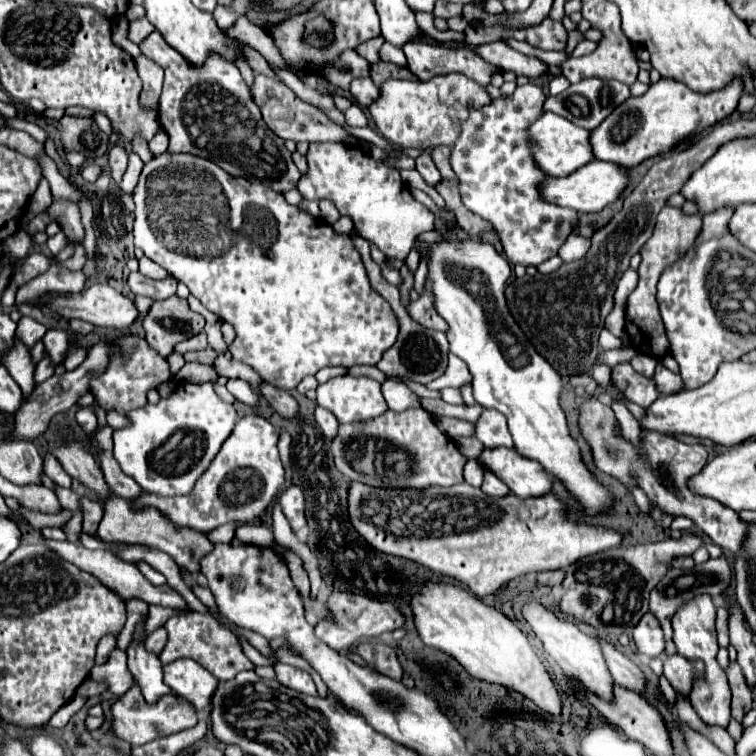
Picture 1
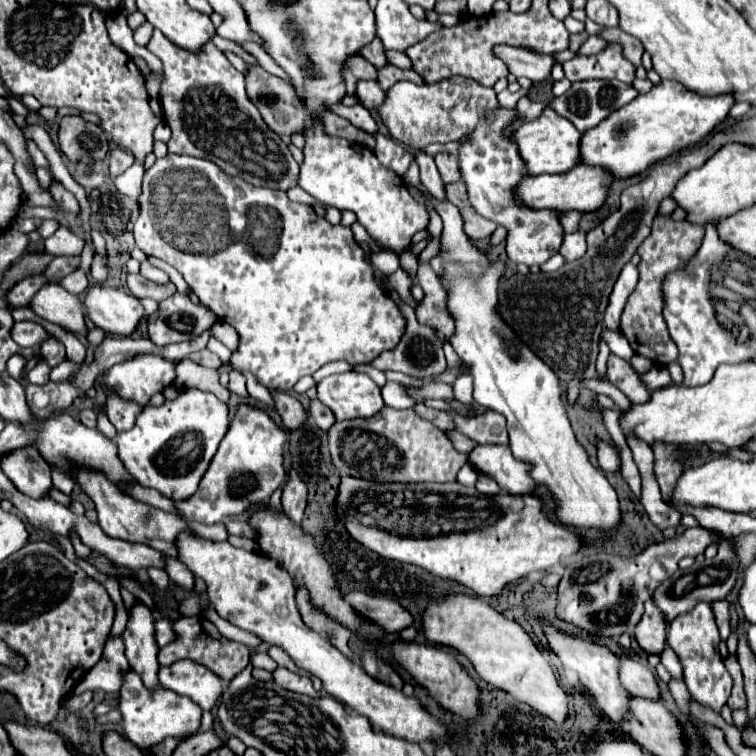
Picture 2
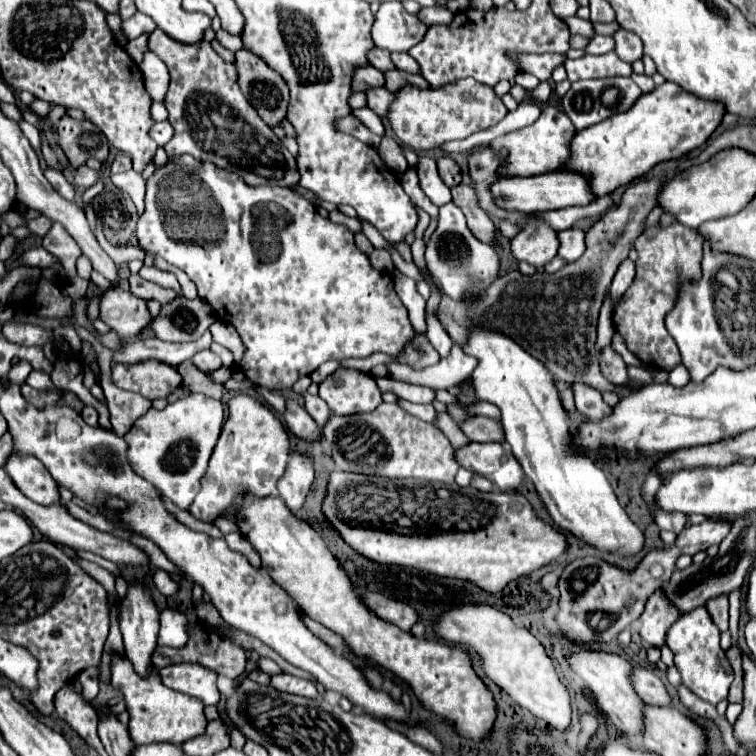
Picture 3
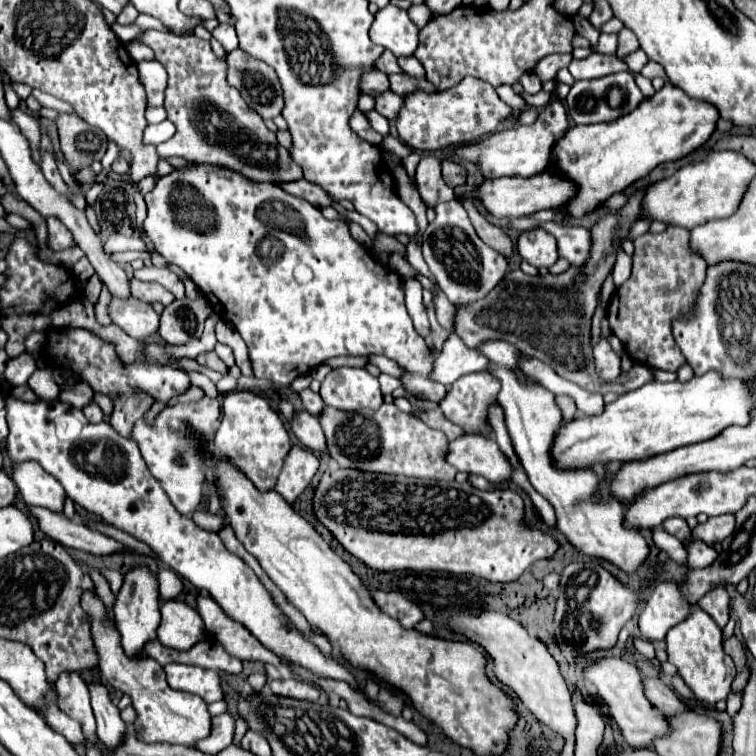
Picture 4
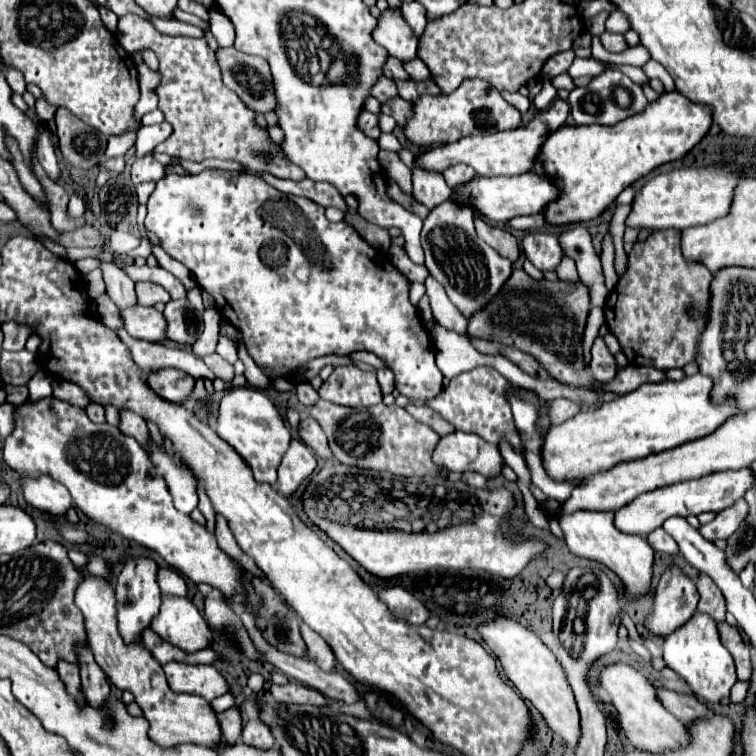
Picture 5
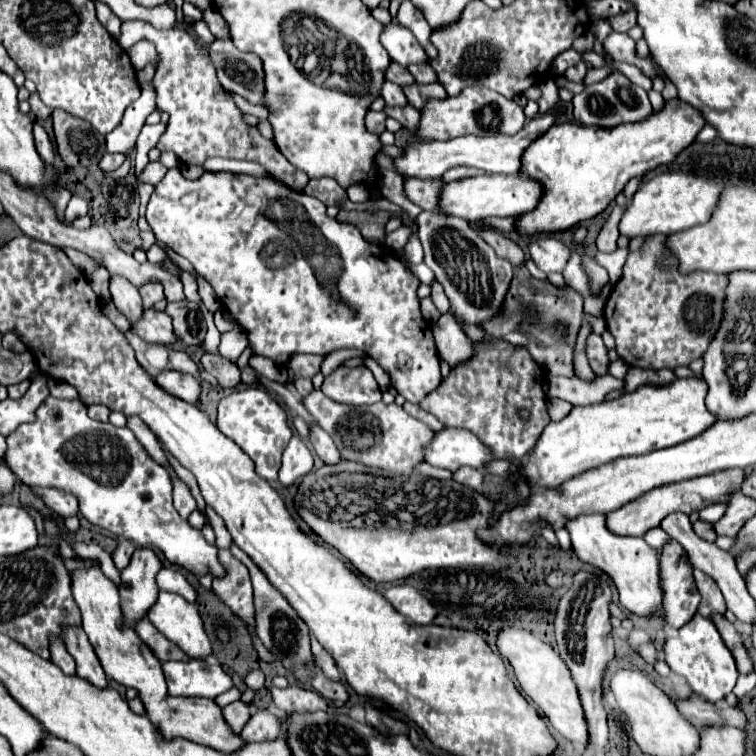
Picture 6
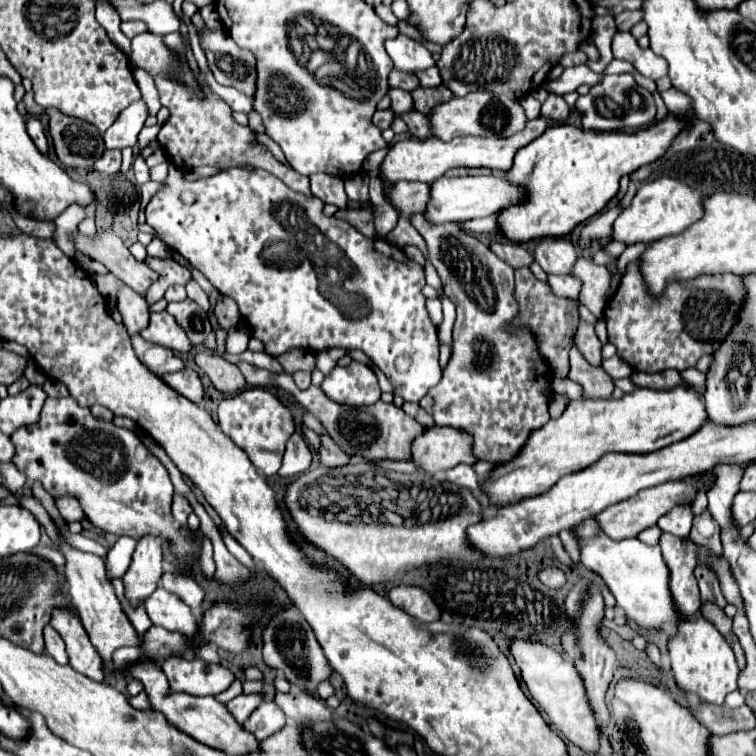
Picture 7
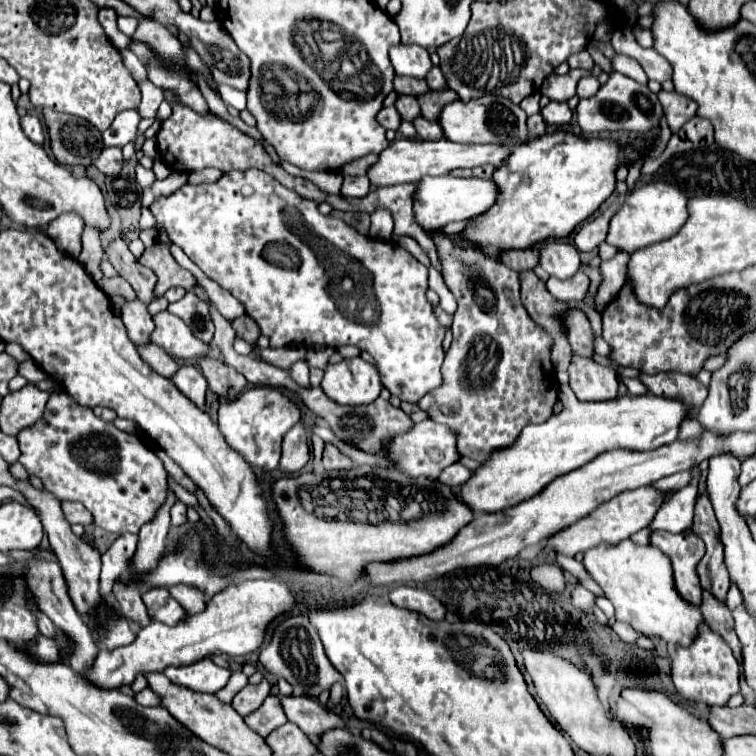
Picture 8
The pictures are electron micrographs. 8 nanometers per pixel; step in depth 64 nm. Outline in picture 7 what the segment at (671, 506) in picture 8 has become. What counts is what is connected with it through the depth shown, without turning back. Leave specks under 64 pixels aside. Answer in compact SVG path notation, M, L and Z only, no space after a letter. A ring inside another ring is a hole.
M674 506L674 510L670 510L670 514L662 516L658 520L658 528L662 532L674 534L678 538L688 538L690 528L692 528L692 506Z

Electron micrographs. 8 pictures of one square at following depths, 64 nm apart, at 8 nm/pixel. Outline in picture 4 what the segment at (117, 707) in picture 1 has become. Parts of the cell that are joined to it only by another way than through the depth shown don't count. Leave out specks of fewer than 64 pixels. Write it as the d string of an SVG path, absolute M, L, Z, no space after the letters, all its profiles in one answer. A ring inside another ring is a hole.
M94 590L82 592L80 604L86 610L86 614L90 614L92 618L90 630L92 630L92 640L98 654L98 668L102 672L102 678L106 678L110 686L122 690L132 698L132 706L138 712L136 730L140 738L144 742L166 742L166 744L186 744L186 746L194 746L194 742L208 738L212 730L212 716L208 712L206 702L202 702L202 698L198 698L196 694L170 690L162 666L154 662L150 656L142 654L138 658L130 658L122 650L114 620L108 616L102 598Z

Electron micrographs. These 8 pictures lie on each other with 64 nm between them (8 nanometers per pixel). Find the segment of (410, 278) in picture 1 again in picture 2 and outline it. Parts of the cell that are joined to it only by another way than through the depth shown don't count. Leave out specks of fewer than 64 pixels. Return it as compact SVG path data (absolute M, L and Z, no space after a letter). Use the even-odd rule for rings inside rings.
M410 246L400 254L400 266L401 268L406 268L408 272L410 272L410 278L412 280L412 286L417 284L418 281L416 279L416 273L418 268L418 262L416 262L416 258L414 258L414 254L412 254L412 250L410 250Z

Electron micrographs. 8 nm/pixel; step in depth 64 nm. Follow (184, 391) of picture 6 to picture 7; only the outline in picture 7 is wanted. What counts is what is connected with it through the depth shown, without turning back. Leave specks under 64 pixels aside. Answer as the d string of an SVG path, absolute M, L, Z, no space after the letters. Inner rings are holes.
M184 368L180 372L172 372L172 374L164 374L162 380L172 386L178 394L186 396L188 400L192 400L194 404L200 404L204 398L204 386L202 380L198 376L196 370L192 368Z

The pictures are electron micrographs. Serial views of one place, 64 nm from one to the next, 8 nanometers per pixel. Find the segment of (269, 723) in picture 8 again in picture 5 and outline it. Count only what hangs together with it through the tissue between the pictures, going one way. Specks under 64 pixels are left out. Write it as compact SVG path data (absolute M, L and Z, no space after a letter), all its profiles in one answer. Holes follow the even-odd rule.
M252 718L242 730L242 742L252 744L256 748L272 748L274 736L270 734L270 726L266 726L264 722L258 722L258 718Z

